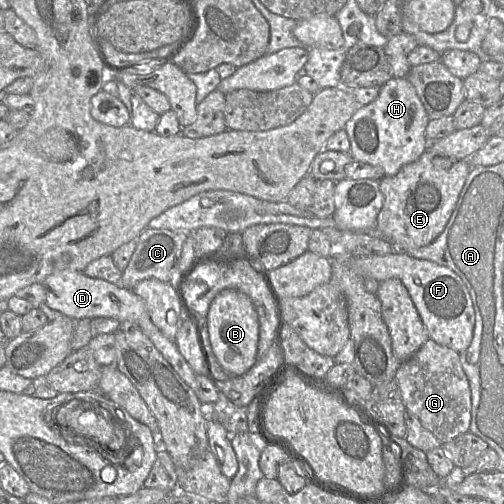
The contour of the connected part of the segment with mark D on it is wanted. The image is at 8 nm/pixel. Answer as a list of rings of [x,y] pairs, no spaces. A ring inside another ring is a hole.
[[[61,270],[48,276],[43,285],[46,290],[45,303],[49,308],[61,312],[74,320],[113,318],[120,322],[129,322],[138,326],[151,340],[153,345],[172,366],[181,379],[193,390],[197,389],[196,374],[179,352],[175,342],[168,339],[152,322],[145,302],[132,290],[103,279],[91,278],[84,272]]]

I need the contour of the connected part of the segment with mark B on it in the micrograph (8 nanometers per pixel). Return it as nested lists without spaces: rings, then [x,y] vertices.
[[[225,289],[214,297],[207,315],[207,334],[218,371],[223,369],[228,376],[242,376],[255,364],[259,321],[256,309],[246,294],[234,289]]]

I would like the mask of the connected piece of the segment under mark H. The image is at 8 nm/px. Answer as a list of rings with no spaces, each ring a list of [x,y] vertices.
[[[393,77],[380,87],[379,95],[373,102],[360,107],[346,123],[345,130],[351,143],[350,154],[353,160],[380,167],[383,169],[385,176],[394,176],[402,167],[416,161],[428,150],[425,130],[429,120],[430,118],[414,86],[406,77]]]

